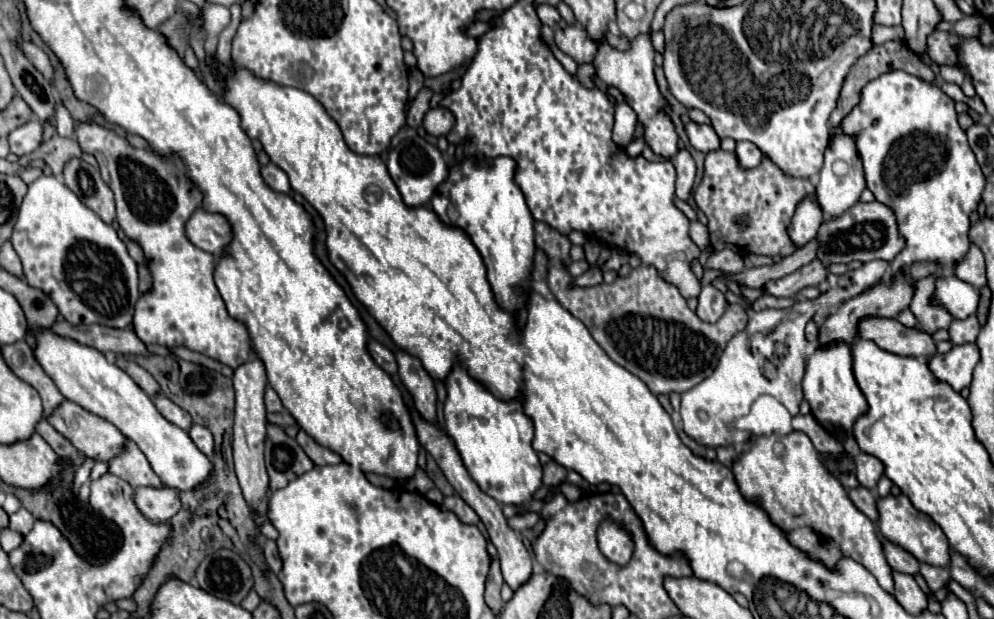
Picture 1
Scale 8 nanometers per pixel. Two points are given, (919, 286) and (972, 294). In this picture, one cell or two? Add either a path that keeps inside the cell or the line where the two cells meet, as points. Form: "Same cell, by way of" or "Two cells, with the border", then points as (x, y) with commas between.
Two cells, with the border (941, 274), (941, 278), (938, 278), (936, 282), (936, 293), (933, 301), (941, 303), (953, 318)

